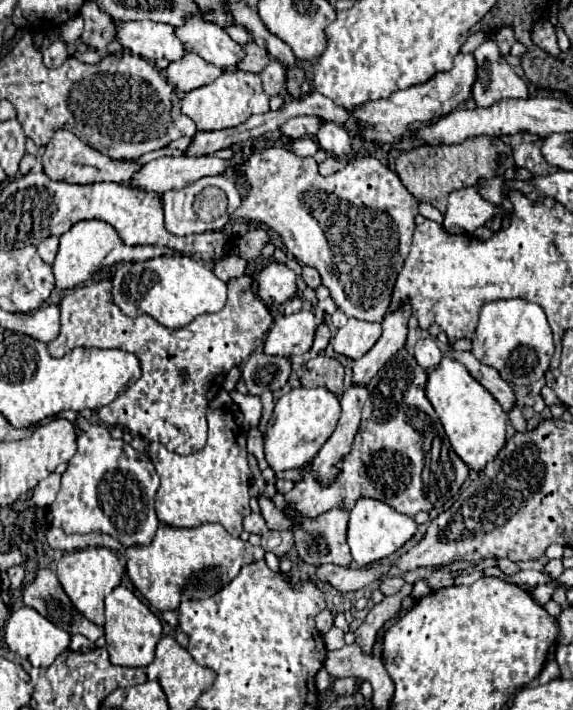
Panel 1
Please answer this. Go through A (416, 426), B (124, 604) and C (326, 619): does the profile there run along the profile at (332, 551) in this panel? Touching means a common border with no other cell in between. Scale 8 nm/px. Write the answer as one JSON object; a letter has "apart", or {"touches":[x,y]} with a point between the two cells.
{"A":{"touches":[317,514]},"B":"apart","C":"apart"}

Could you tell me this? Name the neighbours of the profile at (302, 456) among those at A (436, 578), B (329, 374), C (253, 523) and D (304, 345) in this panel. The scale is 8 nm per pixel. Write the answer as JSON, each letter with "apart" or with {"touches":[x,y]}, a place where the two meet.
{"A":"apart","B":{"touches":[323,387]},"C":"apart","D":"apart"}

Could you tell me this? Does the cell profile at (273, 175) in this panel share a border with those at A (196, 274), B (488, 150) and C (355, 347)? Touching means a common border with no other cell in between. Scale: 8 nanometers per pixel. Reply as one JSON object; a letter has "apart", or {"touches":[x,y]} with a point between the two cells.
{"A":"apart","B":{"touches":[404,184]},"C":{"touches":[364,320]}}

